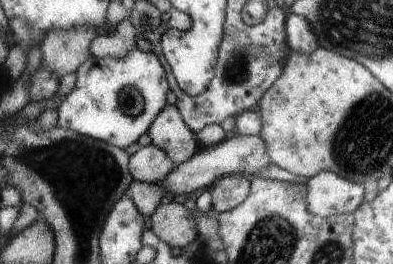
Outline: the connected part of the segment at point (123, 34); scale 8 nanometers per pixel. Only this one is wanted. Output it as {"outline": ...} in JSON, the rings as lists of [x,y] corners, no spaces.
{"outline":[[[128,16],[121,20],[113,34],[98,35],[94,39],[91,54],[98,58],[114,57],[121,59],[136,47],[134,38],[138,36],[140,33],[134,28],[134,24],[130,22]]]}

